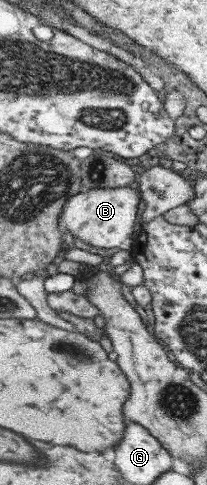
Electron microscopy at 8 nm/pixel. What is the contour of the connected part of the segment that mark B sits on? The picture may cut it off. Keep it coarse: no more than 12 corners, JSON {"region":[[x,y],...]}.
{"region":[[131,186],[83,190],[61,230],[131,252],[142,196]]}

